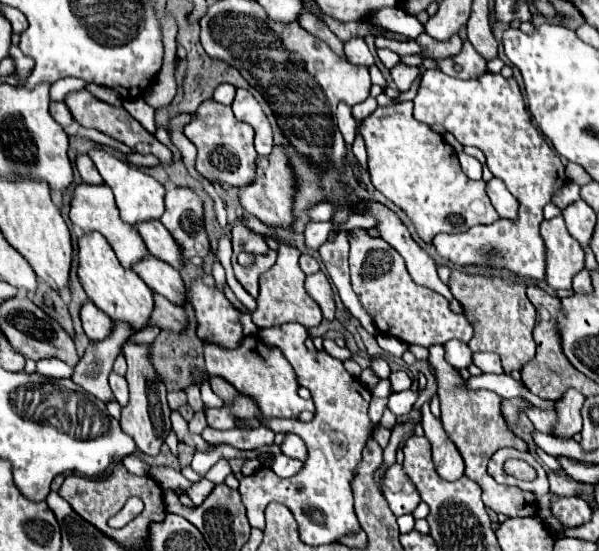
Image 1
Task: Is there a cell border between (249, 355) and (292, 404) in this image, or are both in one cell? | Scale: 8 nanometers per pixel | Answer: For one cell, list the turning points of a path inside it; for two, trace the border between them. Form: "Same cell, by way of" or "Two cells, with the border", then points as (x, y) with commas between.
Same cell, by way of (267, 380), (279, 399)

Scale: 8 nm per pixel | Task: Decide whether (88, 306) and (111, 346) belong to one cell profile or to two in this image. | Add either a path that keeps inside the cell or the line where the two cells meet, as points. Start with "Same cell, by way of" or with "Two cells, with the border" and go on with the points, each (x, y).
Two cells, with the border (90, 341), (98, 342), (104, 340), (109, 335), (110, 329), (112, 329), (113, 327), (113, 321)

